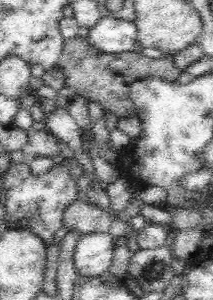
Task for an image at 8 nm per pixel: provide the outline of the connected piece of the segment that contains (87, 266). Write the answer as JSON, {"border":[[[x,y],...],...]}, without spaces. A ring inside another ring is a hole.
{"border":[[[109,232],[82,234],[73,255],[77,275],[92,278],[109,273],[115,245],[116,239]]]}

